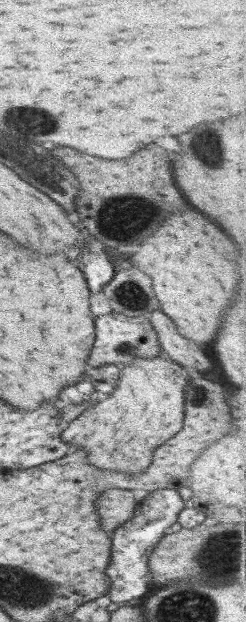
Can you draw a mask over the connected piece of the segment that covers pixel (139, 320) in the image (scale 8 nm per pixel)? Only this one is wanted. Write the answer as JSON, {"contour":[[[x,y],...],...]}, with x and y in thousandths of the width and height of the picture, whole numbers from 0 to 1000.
{"contour":[[[459,500],[427,506],[382,510],[382,550],[374,551],[354,592],[402,592],[419,587],[455,585],[467,590],[516,588],[545,577],[642,574],[659,568],[642,553],[634,532],[618,527],[602,510],[516,510]]]}

